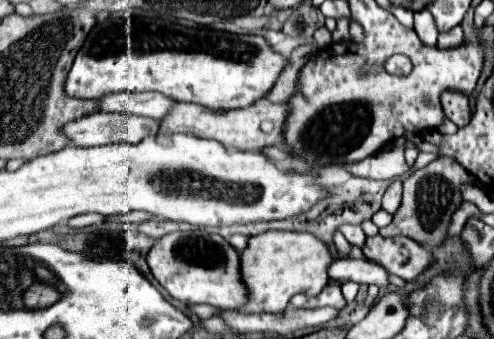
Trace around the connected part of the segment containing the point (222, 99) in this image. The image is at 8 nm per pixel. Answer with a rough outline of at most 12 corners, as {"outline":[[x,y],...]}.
{"outline":[[109,16],[65,92],[237,110],[289,56],[263,36]]}

